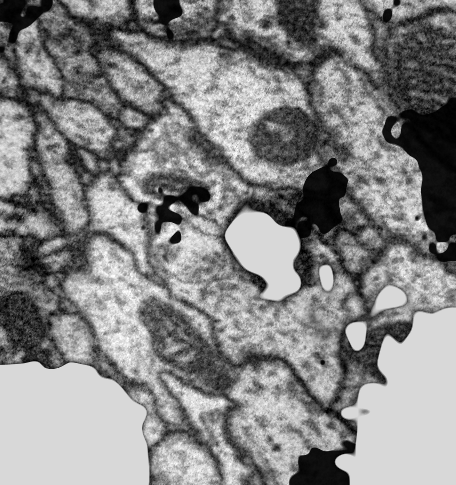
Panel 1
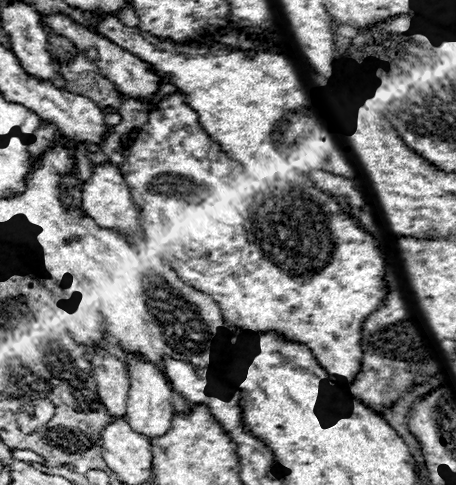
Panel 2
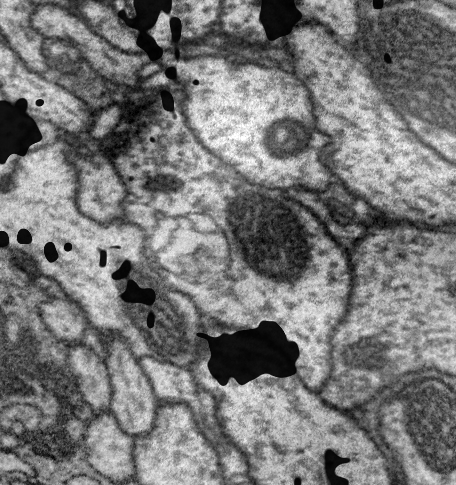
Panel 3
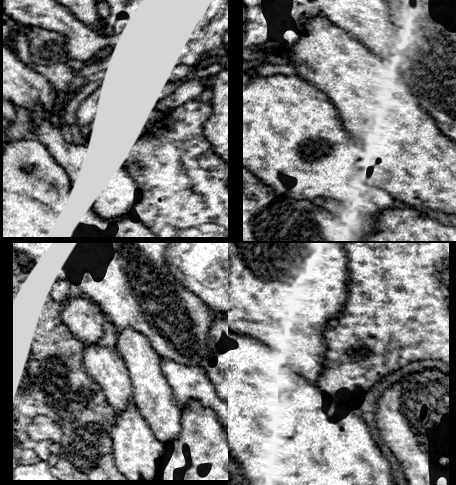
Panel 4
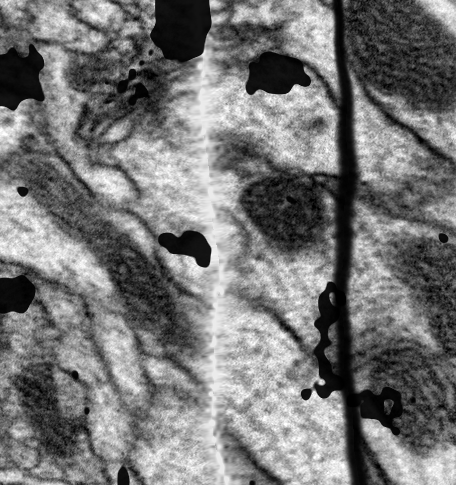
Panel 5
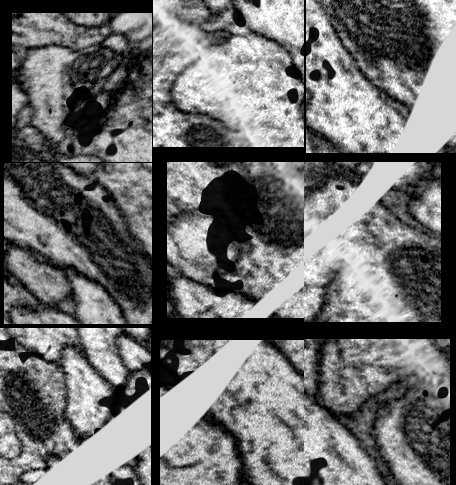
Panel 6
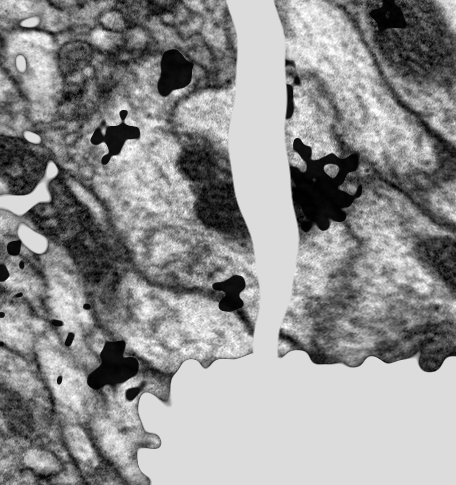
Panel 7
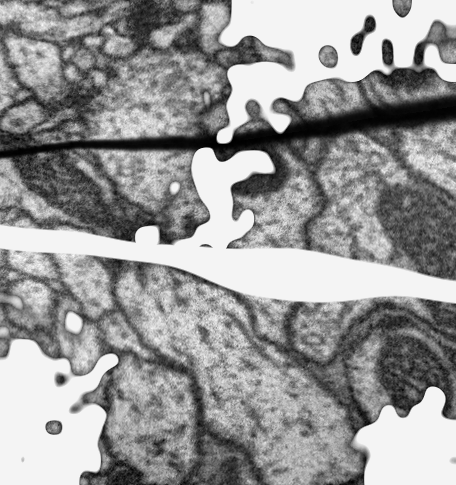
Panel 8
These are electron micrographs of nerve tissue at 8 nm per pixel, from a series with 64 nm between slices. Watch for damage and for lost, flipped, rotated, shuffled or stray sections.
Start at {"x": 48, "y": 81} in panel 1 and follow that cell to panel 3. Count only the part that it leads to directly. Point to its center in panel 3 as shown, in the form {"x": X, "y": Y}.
{"x": 13, "y": 13}

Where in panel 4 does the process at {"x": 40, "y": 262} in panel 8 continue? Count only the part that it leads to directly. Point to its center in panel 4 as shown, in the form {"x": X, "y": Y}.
{"x": 84, "y": 317}

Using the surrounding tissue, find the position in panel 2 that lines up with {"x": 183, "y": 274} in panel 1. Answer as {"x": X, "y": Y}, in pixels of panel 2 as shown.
{"x": 198, "y": 265}

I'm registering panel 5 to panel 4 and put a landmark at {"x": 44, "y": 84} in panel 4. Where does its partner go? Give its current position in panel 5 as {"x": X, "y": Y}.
{"x": 75, "y": 106}

